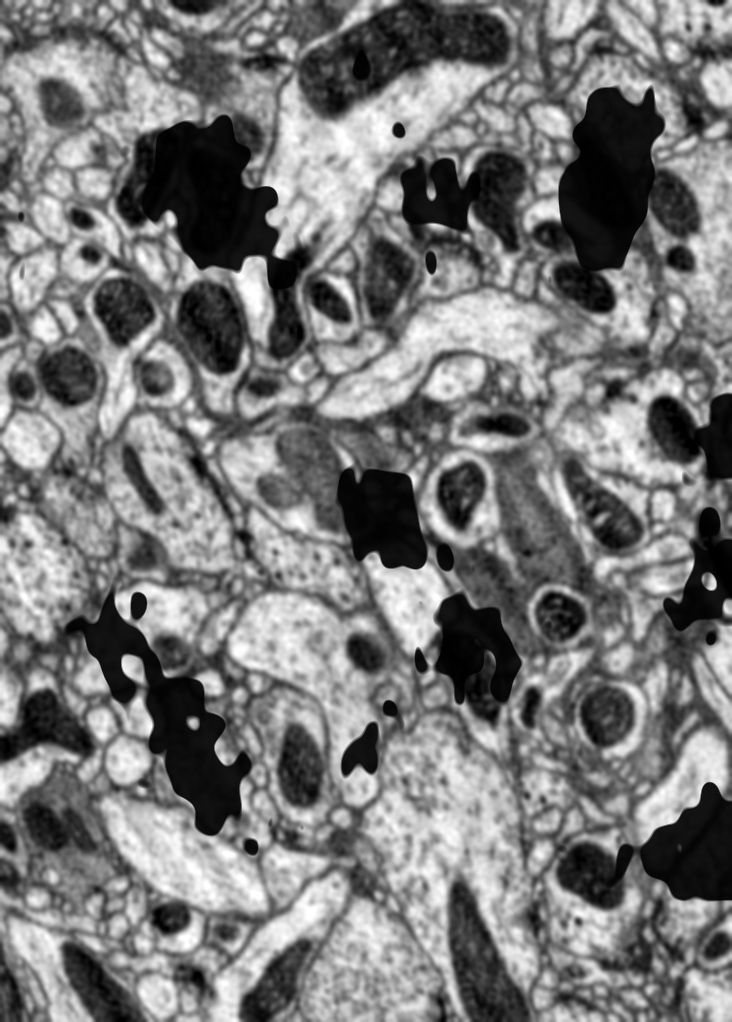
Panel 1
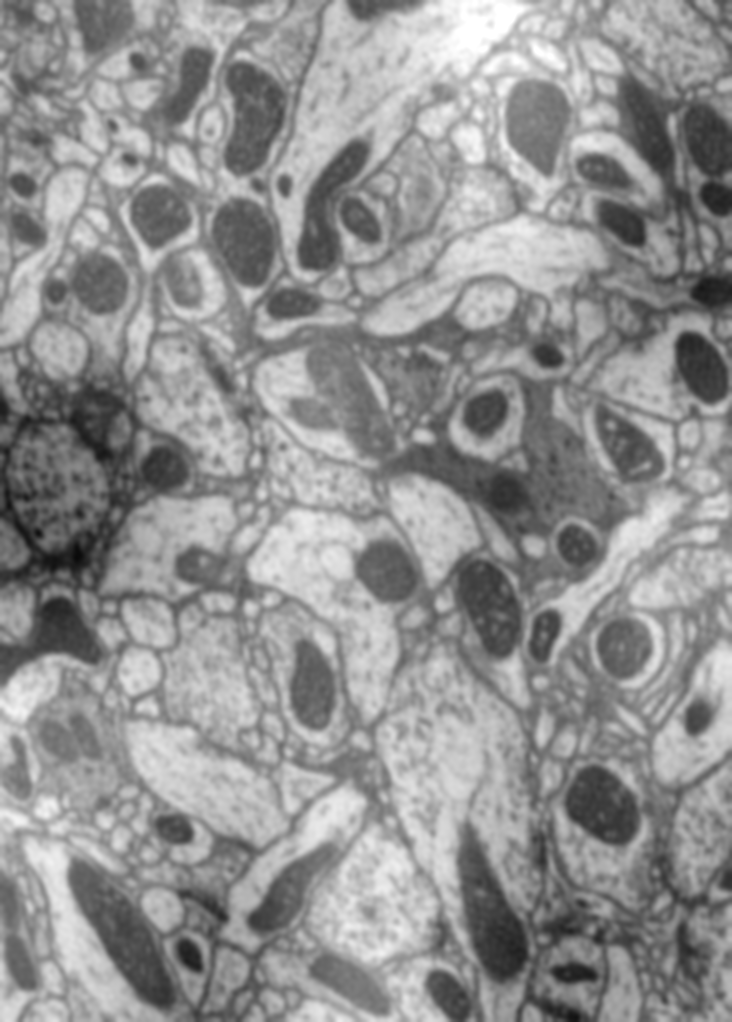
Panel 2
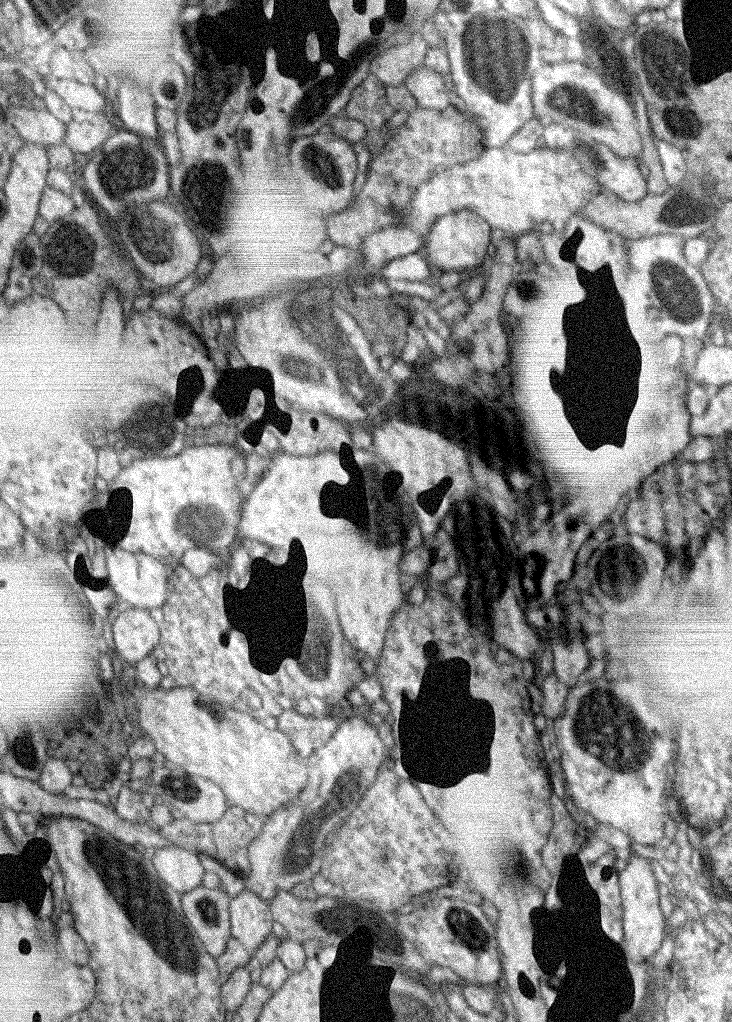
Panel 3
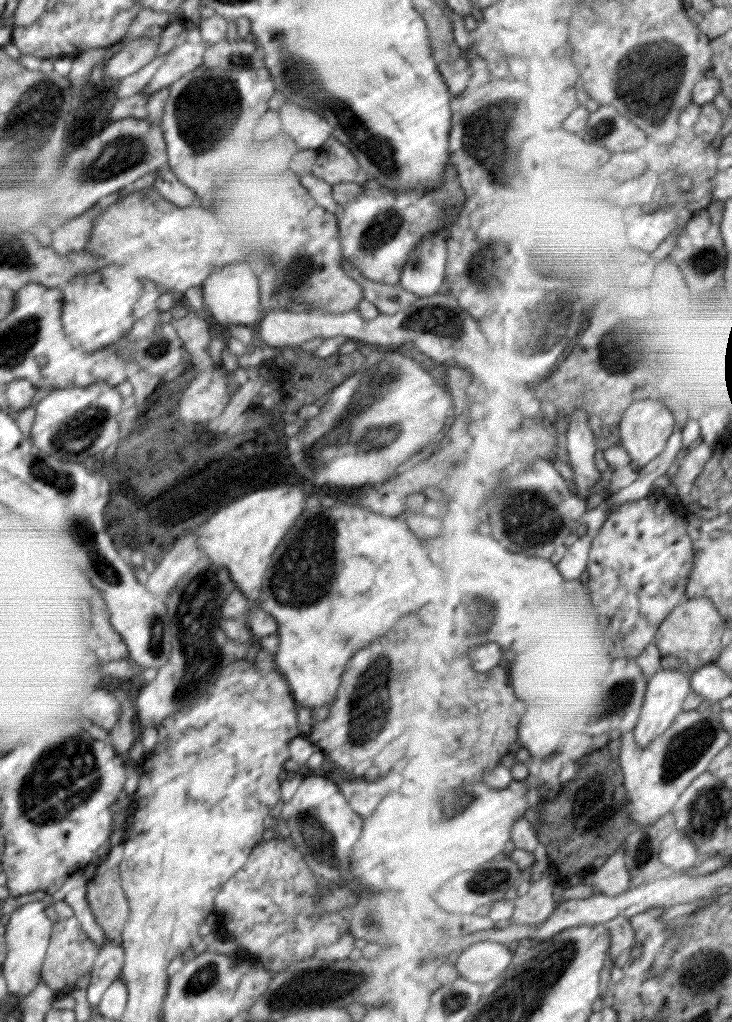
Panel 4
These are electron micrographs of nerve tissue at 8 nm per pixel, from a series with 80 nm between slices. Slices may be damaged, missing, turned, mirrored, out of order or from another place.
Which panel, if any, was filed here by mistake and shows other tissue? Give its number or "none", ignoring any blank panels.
none

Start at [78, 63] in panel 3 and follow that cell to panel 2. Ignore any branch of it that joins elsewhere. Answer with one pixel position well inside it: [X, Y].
[106, 95]

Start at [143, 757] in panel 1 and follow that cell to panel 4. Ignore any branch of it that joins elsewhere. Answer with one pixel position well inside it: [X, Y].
[541, 728]

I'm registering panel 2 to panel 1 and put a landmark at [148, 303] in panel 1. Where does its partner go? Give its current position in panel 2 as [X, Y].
[177, 214]

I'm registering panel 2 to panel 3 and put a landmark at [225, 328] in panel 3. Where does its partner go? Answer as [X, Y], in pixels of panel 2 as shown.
[254, 374]

